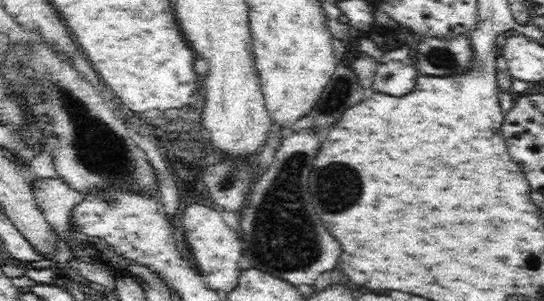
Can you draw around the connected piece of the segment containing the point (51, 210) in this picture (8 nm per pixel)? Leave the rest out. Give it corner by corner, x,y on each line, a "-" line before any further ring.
37,178
31,181
39,209
45,215
53,232
63,240
71,240
73,208
85,200
83,191
75,190
58,178

